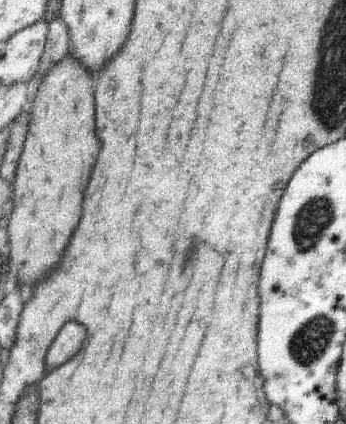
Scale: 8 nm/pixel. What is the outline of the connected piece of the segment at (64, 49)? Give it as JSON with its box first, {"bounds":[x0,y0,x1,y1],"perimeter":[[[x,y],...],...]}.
{"bounds":[27,17,71,102],"perimeter":[[[61,17],[58,20],[52,19],[52,22],[49,22],[49,40],[45,46],[40,68],[37,75],[27,83],[28,90],[30,90],[30,102],[33,100],[42,81],[45,80],[46,75],[53,69],[53,66],[56,66],[56,63],[70,55],[71,52],[71,34],[68,25]]]}

